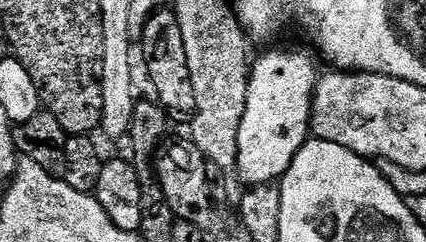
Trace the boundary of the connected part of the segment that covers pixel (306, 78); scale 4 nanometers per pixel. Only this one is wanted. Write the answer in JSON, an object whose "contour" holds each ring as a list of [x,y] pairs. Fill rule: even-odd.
{"contour":[[[269,51],[258,59],[256,56],[247,85],[247,109],[243,109],[243,121],[239,125],[239,149],[235,166],[236,173],[246,179],[246,184],[280,180],[287,173],[301,146],[310,138],[313,92],[317,89],[319,78],[318,60],[314,59],[305,51]]]}

